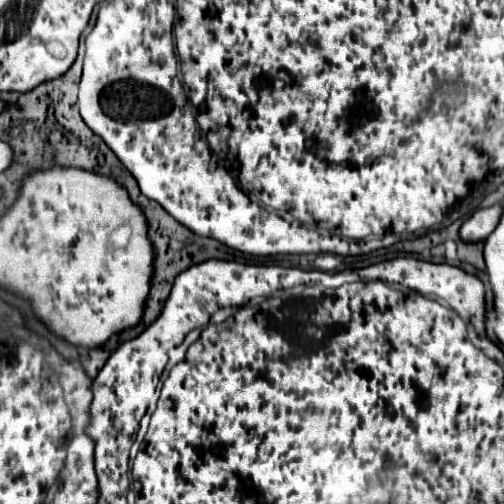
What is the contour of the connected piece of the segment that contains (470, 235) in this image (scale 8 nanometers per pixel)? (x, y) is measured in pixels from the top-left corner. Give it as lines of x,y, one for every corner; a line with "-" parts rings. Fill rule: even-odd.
492,205
488,209
478,209
460,229
460,237
464,241
484,241
494,227
498,225
502,215
502,205

